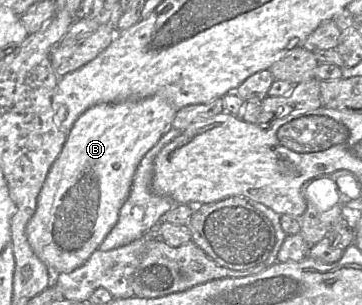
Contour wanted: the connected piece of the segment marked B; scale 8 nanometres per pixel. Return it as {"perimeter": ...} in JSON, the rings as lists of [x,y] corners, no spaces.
{"perimeter":[[[161,96],[97,104],[86,110],[69,131],[37,198],[36,210],[26,226],[28,242],[53,274],[71,272],[98,249],[116,224],[135,172],[145,154],[172,128],[177,108]]]}

